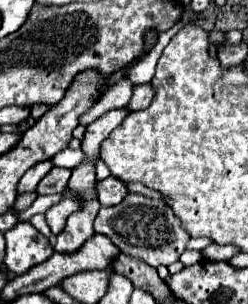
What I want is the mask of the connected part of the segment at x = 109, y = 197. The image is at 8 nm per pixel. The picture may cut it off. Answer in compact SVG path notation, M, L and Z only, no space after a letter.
M108 176L106 180L96 182L96 192L98 192L98 202L102 206L114 206L114 204L118 204L120 200L126 198L128 188L116 176Z

